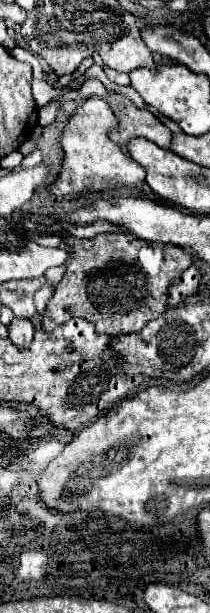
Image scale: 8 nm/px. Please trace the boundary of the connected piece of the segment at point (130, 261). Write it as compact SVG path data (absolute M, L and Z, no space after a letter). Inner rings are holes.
M108 233L94 239L68 235L64 241L70 251L68 271L54 287L54 295L42 311L44 331L54 331L72 317L90 319L102 335L140 331L148 321L164 313L172 279L192 265L192 255L186 249L142 241L128 233Z

